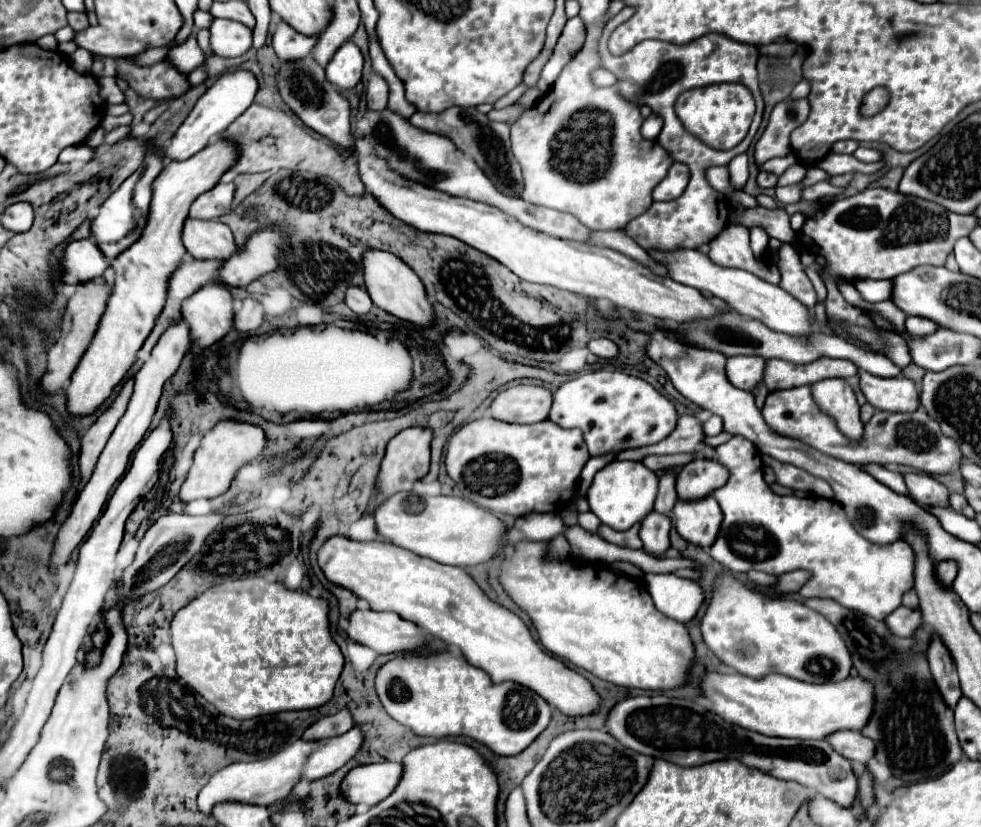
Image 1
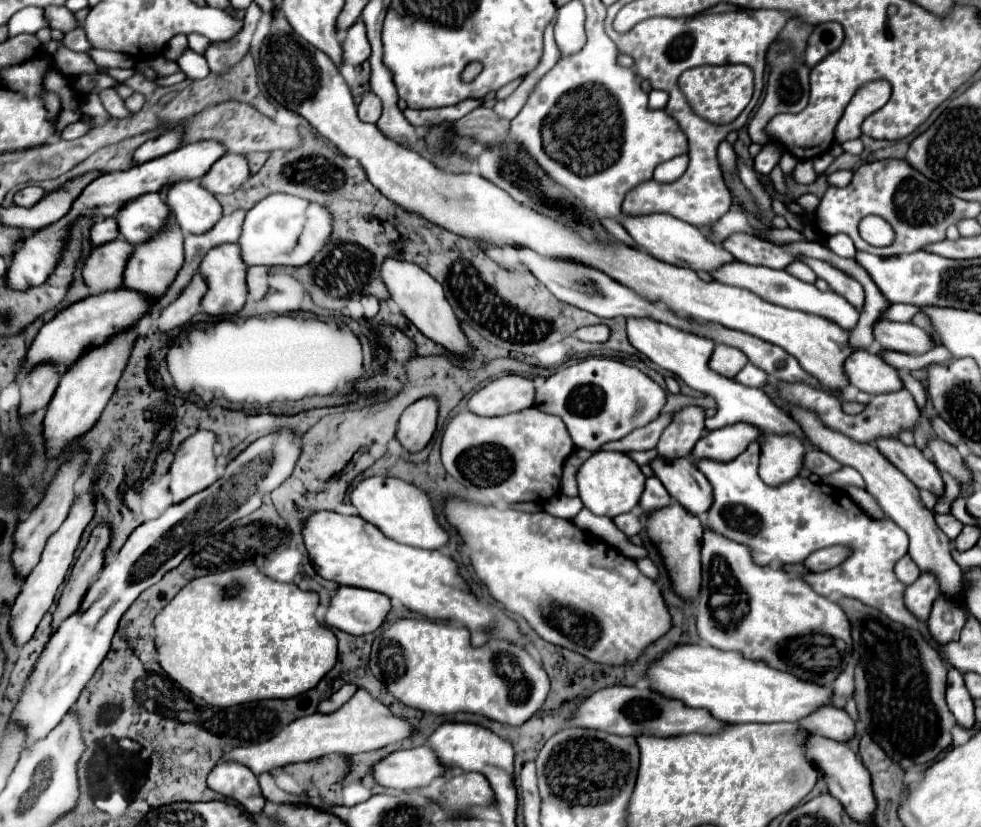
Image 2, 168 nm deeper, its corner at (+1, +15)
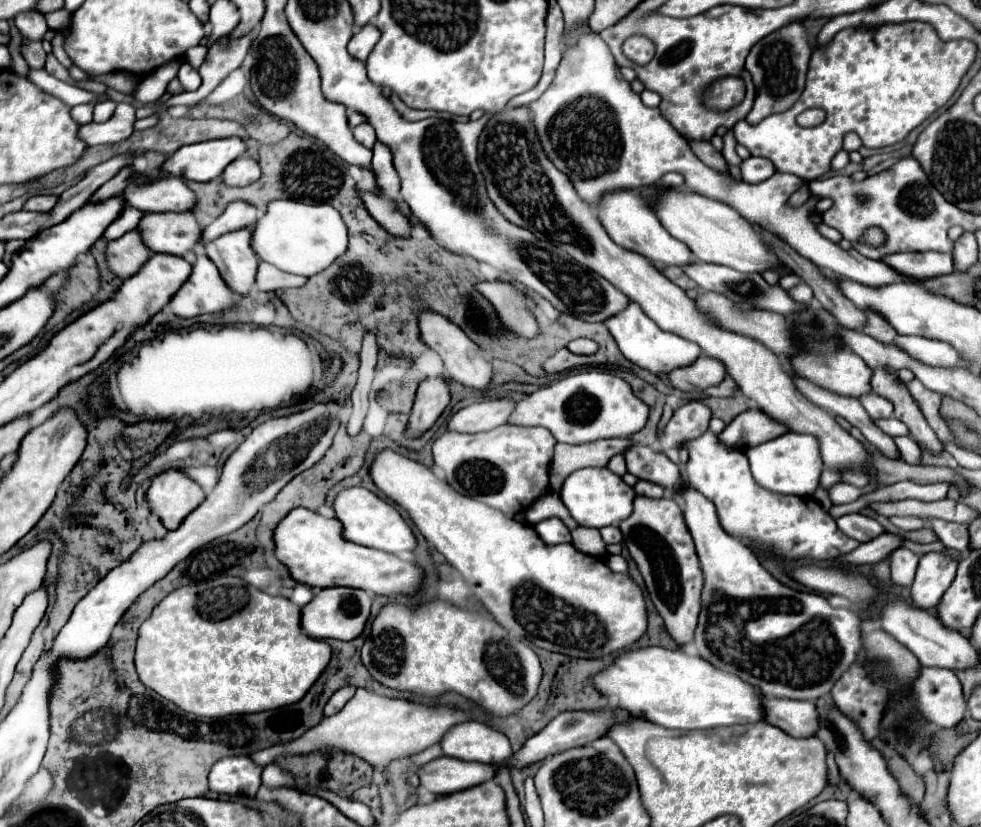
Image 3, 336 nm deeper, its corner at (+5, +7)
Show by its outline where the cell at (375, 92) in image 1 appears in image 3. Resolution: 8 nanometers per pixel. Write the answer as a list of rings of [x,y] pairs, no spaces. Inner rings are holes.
[[[360,124],[360,126],[356,126],[354,130],[352,130],[352,134],[354,134],[354,138],[362,144],[362,146],[366,146],[366,148],[374,148],[374,144],[376,144],[376,132],[374,132],[374,128],[370,128],[370,124]]]

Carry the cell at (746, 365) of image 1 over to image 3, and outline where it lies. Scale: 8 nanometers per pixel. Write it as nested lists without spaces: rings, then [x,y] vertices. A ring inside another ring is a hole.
[[[698,356],[690,366],[674,368],[668,372],[668,384],[682,392],[702,392],[708,386],[720,384],[726,376],[726,368],[718,364],[718,360],[710,360],[708,356]]]

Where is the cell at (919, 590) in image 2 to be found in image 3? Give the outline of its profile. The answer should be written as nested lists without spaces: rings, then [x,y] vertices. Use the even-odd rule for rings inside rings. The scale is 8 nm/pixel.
[[[928,552],[920,556],[916,578],[912,582],[910,594],[918,608],[934,608],[942,594],[948,590],[956,576],[958,560],[944,552]]]

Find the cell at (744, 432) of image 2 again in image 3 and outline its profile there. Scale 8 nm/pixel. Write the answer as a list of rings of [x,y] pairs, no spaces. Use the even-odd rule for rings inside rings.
[[[754,408],[754,410],[746,410],[740,416],[736,416],[736,420],[732,420],[726,426],[726,430],[720,434],[720,440],[724,444],[734,444],[734,448],[744,450],[750,444],[762,444],[786,432],[788,428],[782,422],[770,418],[760,408]]]

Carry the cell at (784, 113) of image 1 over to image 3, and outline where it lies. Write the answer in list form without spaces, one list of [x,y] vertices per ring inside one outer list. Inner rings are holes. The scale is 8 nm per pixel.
[[[800,20],[782,26],[780,30],[764,36],[760,42],[752,46],[746,58],[746,70],[752,74],[752,80],[756,84],[756,100],[750,114],[746,116],[750,124],[758,124],[770,114],[786,112],[800,98],[804,90],[810,54],[812,54],[812,48],[808,44],[808,34]]]

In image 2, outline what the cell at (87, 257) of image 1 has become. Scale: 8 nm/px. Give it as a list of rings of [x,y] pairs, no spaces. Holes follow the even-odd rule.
[[[106,218],[106,220],[96,220],[88,232],[88,240],[92,244],[92,248],[98,248],[102,244],[108,244],[110,240],[114,240],[118,236],[118,228],[114,226],[114,218]]]

